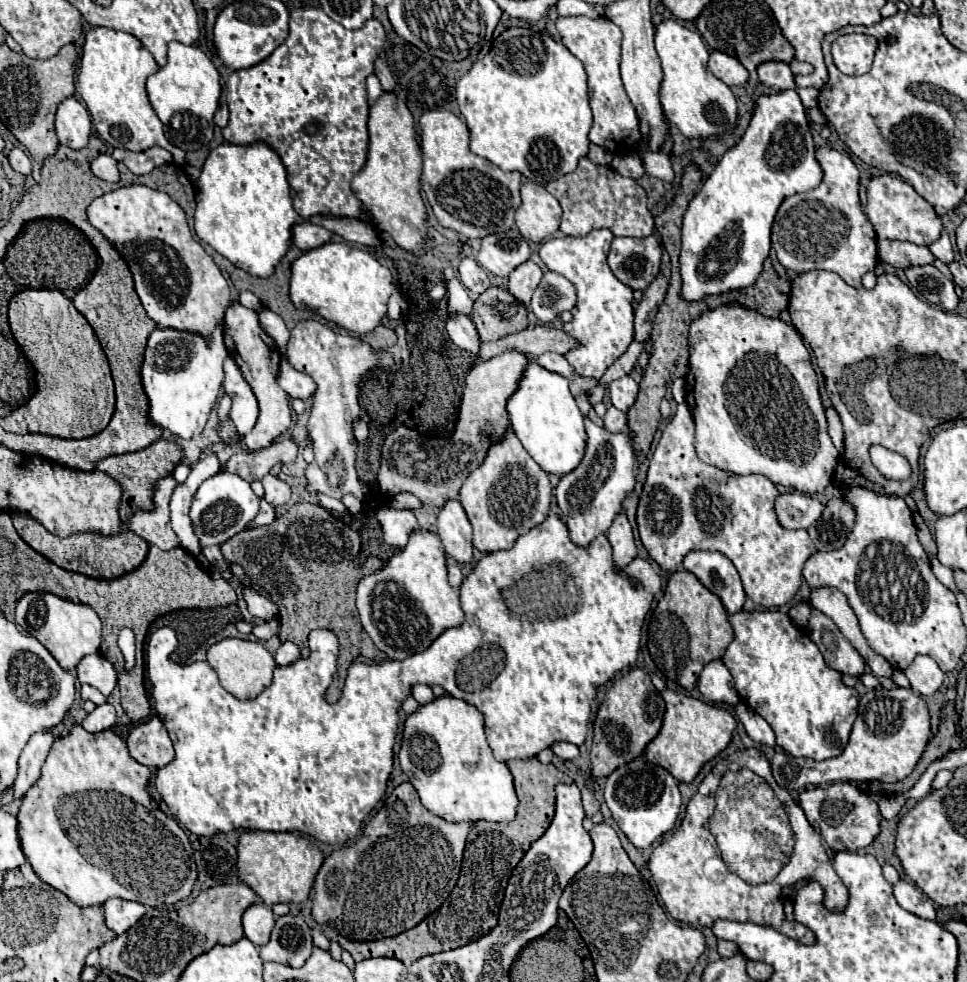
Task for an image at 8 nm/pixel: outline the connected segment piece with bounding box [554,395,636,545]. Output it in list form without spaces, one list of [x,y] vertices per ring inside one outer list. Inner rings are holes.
[[[586,395],[575,397],[576,403],[584,415],[586,425],[586,453],[580,465],[564,475],[554,489],[558,507],[562,509],[562,519],[570,529],[570,537],[576,545],[588,545],[596,535],[606,533],[616,513],[622,509],[624,497],[634,489],[634,471],[636,455],[630,447],[630,437],[624,433],[610,433],[604,427],[594,425],[588,419],[591,404]]]

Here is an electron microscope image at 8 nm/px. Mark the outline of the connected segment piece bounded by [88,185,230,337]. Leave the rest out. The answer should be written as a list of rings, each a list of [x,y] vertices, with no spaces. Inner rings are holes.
[[[130,185],[94,199],[88,207],[88,219],[106,239],[114,243],[114,247],[130,265],[140,301],[148,317],[154,319],[158,327],[186,329],[206,337],[212,333],[212,329],[220,323],[226,307],[230,305],[228,281],[224,279],[222,271],[216,267],[212,257],[204,251],[204,247],[198,241],[194,241],[188,229],[186,215],[178,203],[174,203],[162,191],[154,191],[146,185]]]

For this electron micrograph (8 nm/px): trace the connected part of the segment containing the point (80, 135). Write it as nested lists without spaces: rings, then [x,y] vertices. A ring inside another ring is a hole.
[[[74,97],[64,99],[58,105],[56,113],[58,141],[62,145],[68,145],[70,149],[84,149],[88,145],[90,133],[92,133],[92,123],[88,109]]]

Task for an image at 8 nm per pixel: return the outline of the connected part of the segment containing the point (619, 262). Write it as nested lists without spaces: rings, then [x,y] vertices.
[[[654,235],[642,239],[616,237],[608,255],[610,269],[622,283],[644,291],[654,279],[654,247],[662,247]]]

